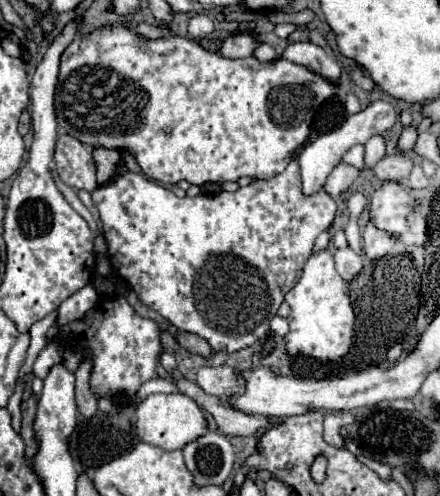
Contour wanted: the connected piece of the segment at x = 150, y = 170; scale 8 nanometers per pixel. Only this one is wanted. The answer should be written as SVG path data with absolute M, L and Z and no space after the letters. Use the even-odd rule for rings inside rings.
M106 26L76 38L64 50L54 106L58 122L80 142L92 148L128 148L142 172L156 182L176 184L186 180L202 186L206 182L236 182L242 176L272 178L284 172L292 152L310 134L314 112L338 90L340 86L320 74L284 58L274 60L274 64L260 62L254 56L230 60L204 50L190 38L146 40L124 26Z

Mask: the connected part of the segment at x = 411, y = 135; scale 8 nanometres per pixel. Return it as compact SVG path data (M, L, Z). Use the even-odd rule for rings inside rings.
M404 128L402 130L402 136L400 136L400 142L398 142L398 148L404 152L404 150L412 150L414 144L416 144L416 138L418 138L418 132L416 128Z

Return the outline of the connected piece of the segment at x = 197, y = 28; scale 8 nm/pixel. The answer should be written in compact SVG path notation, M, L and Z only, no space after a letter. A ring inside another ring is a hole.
M194 14L190 18L190 24L188 24L188 30L194 38L202 38L206 34L210 34L214 30L214 22L208 14Z

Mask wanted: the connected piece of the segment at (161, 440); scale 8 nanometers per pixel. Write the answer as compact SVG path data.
M150 394L134 408L134 432L142 442L162 450L178 450L206 432L206 418L198 404L186 394Z

